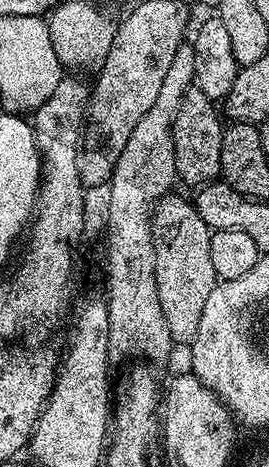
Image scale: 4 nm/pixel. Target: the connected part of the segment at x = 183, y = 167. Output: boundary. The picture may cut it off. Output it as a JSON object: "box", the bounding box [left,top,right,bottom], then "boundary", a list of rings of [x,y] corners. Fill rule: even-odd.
{"box":[172,87,224,187],"boundary":[[[197,87],[187,89],[184,99],[180,99],[180,107],[174,116],[172,127],[172,143],[179,182],[187,181],[188,184],[194,185],[193,187],[201,187],[219,180],[222,172],[220,147],[223,128],[224,121],[220,116],[219,106],[210,101],[208,95],[204,95],[204,91],[200,91]],[[218,113],[220,118],[218,118]]]}

